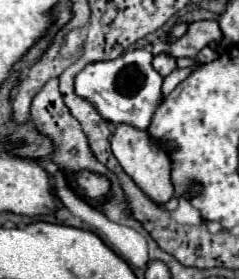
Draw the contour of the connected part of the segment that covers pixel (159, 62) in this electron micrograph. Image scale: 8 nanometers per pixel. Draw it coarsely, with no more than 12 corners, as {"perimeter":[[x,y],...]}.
{"perimeter":[[165,54],[153,58],[153,66],[161,76],[169,76],[175,66],[175,58]]}

